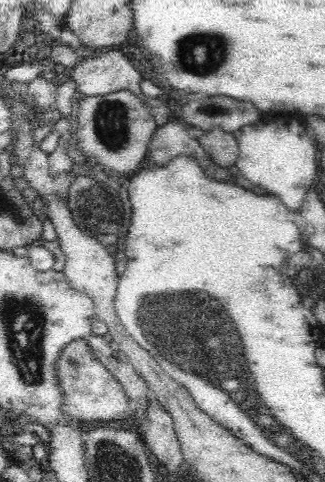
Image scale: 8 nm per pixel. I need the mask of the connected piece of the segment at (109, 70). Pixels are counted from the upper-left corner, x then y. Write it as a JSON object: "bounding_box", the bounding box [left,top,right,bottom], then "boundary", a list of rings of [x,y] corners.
{"bounding_box":[70,50,145,97],"boundary":[[[99,50],[96,56],[83,58],[74,69],[70,77],[85,97],[101,97],[123,89],[137,96],[142,94],[140,83],[145,77],[121,50]]]}

